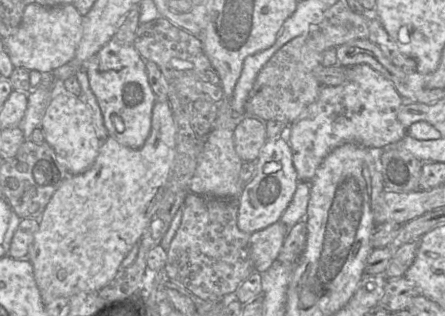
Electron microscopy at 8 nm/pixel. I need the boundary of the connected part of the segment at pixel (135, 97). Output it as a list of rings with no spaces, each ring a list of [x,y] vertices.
[[[110,40],[86,63],[86,73],[108,135],[121,145],[138,149],[151,131],[152,110],[157,98],[148,82],[146,61],[133,45]]]

